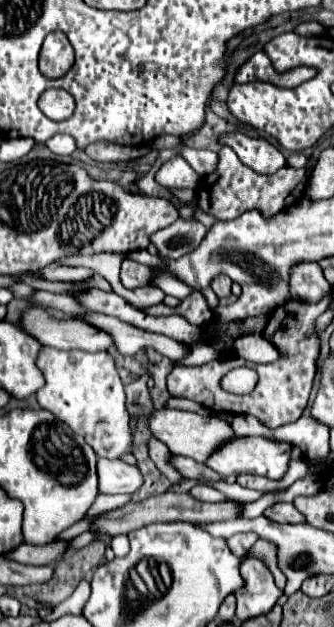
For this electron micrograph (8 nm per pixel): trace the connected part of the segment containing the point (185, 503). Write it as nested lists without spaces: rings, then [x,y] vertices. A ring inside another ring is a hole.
[[[173,492],[151,496],[151,498],[143,500],[141,504],[131,504],[130,498],[131,494],[99,494],[84,516],[84,518],[96,517],[91,522],[91,530],[97,532],[97,534],[117,536],[117,534],[129,534],[131,530],[143,528],[145,524],[153,524],[153,522],[193,522],[193,524],[207,524],[207,522],[215,522],[215,520],[231,520],[231,518],[239,518],[241,516],[241,504],[235,502],[235,500],[217,502],[217,504],[205,504],[201,500],[195,500],[191,494],[173,494]]]

